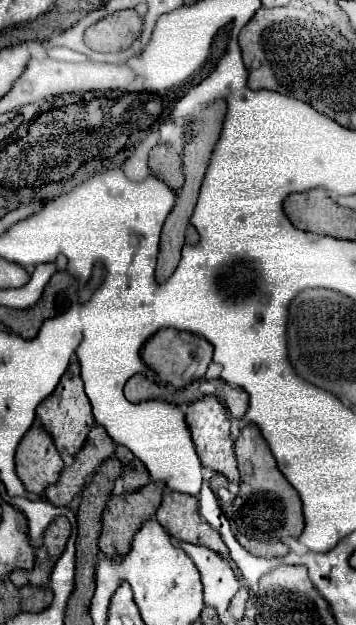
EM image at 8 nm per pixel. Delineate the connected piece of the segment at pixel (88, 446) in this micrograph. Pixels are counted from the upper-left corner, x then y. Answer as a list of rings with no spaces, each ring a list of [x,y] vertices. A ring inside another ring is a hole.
[[[93,426],[87,436],[87,442],[75,454],[73,464],[61,472],[55,484],[45,488],[43,492],[45,500],[51,502],[53,506],[67,506],[85,486],[85,480],[89,480],[93,472],[99,468],[99,464],[105,462],[109,456],[113,456],[113,452],[115,452],[115,442],[105,432],[105,428]]]

